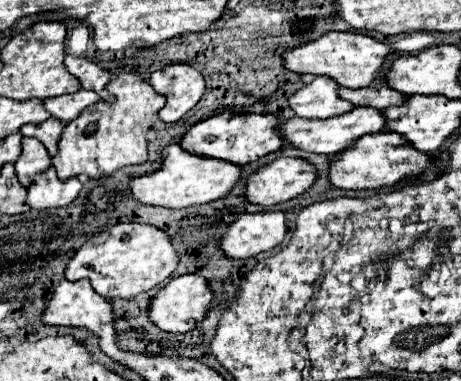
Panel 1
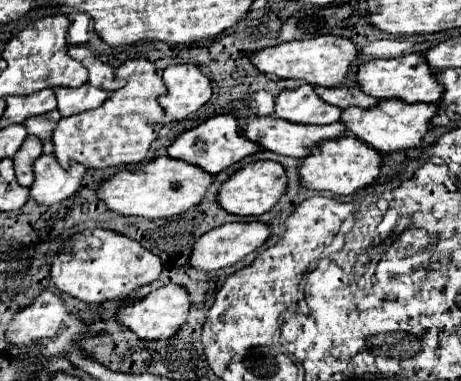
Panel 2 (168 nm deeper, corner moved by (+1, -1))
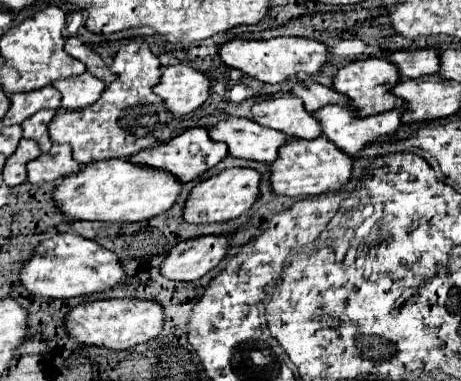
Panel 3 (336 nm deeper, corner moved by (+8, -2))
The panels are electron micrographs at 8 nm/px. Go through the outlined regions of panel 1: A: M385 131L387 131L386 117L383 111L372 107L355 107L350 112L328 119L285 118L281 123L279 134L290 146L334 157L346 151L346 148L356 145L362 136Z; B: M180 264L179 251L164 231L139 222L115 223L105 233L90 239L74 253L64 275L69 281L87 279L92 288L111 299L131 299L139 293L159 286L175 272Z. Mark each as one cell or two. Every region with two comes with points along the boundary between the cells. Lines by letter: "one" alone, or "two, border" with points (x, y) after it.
A: one
B: one

